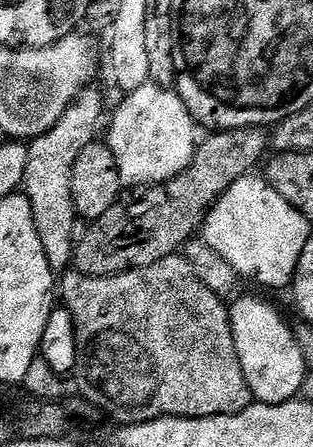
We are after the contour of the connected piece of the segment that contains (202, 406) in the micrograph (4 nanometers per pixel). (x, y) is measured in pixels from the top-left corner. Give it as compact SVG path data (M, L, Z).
M178 253L163 261L155 261L155 265L135 267L132 271L124 271L118 275L93 277L83 275L76 269L66 270L59 279L59 299L71 313L75 325L75 345L77 346L75 380L77 379L77 387L81 390L78 391L80 398L95 404L108 418L110 415L111 418L118 419L116 421L118 424L146 423L167 417L202 419L216 415L234 415L247 409L254 402L251 389L247 385L247 377L243 377L243 365L239 365L239 353L235 353L235 337L231 329L226 300L222 296L216 295L211 289L207 289L207 285L203 285L203 281L199 281L199 277L195 277L184 254Z

